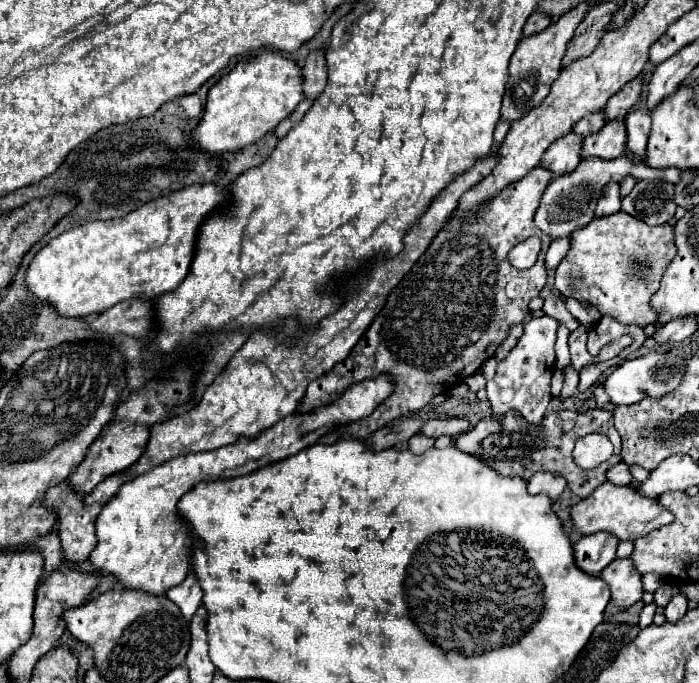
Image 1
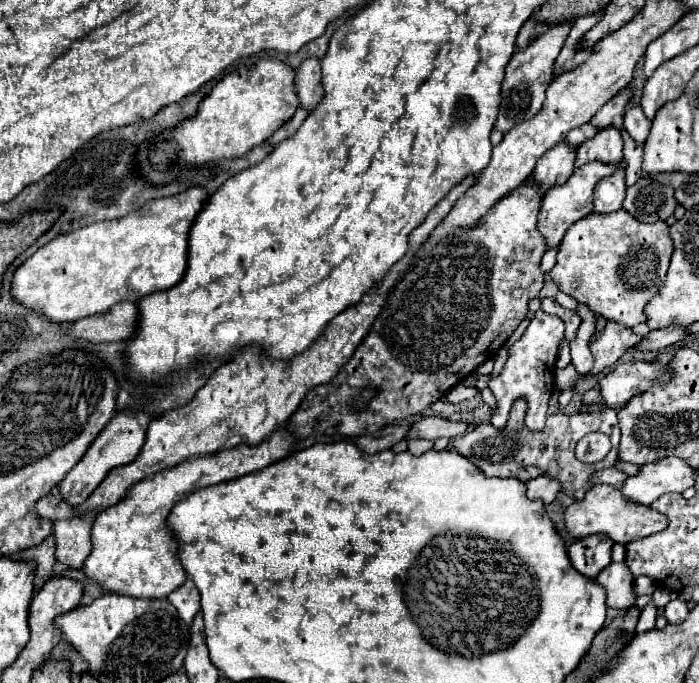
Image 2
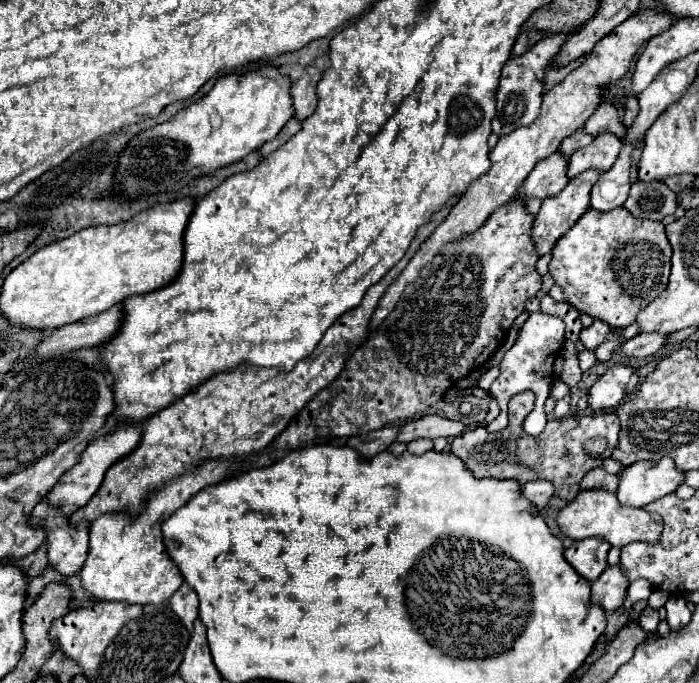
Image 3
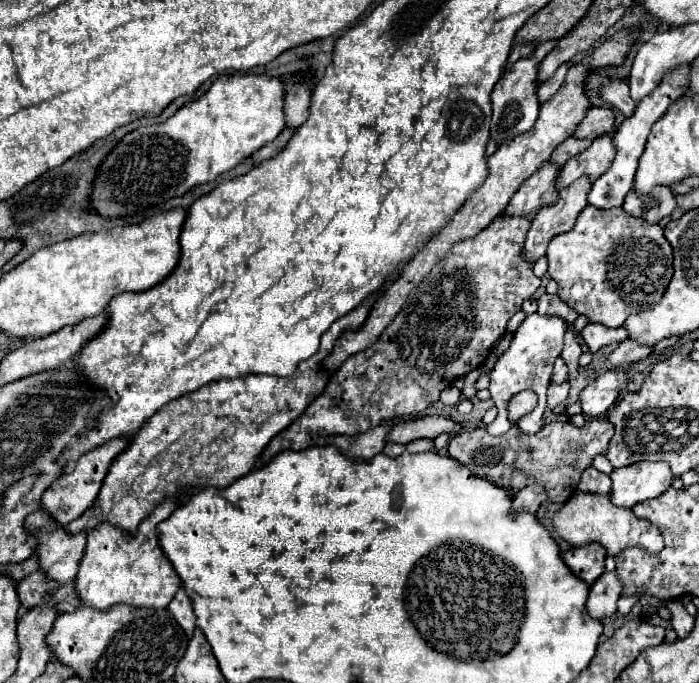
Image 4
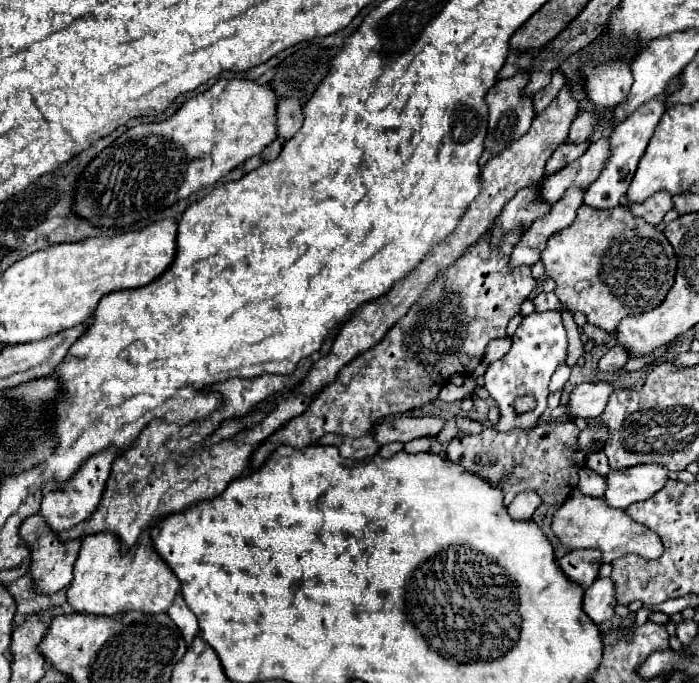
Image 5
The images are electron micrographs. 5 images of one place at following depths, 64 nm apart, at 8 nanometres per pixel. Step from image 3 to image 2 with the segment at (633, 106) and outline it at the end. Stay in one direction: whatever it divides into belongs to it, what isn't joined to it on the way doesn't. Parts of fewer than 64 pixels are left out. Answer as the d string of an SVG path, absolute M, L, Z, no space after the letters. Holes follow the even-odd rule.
M634 106L632 110L626 112L624 128L632 136L632 140L638 146L642 146L646 142L646 138L648 138L648 132L650 132L650 120L644 116L644 112L642 112L640 106Z

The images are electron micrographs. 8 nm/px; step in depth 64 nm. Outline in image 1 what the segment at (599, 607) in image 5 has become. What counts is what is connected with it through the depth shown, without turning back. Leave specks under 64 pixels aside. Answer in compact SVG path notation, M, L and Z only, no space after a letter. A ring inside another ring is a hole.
M616 558L604 568L600 578L604 578L610 584L612 602L618 608L630 608L644 594L642 574L636 572L636 566L630 558Z

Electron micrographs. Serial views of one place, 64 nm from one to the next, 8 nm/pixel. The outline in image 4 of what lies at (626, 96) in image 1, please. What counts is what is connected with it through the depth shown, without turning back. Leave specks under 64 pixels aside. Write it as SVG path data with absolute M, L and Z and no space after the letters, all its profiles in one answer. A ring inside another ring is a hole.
M600 106L600 108L590 108L586 118L580 122L578 130L576 130L576 138L598 138L600 134L606 132L616 132L616 124L614 124L616 116L612 112L610 106Z

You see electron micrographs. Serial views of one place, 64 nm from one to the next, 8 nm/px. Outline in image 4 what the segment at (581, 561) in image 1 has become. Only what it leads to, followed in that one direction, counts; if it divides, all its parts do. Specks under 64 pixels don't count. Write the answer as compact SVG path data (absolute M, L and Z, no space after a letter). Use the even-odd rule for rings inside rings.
M586 544L584 548L570 548L562 554L568 568L586 584L592 584L604 572L606 552L600 544Z

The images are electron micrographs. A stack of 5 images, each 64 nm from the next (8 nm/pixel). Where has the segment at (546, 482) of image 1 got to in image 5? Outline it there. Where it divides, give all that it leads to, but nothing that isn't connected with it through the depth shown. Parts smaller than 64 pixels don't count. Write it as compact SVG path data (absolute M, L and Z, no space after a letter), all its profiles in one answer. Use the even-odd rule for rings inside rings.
M520 492L514 502L508 506L508 514L514 520L530 520L534 510L540 506L540 496L538 492Z

